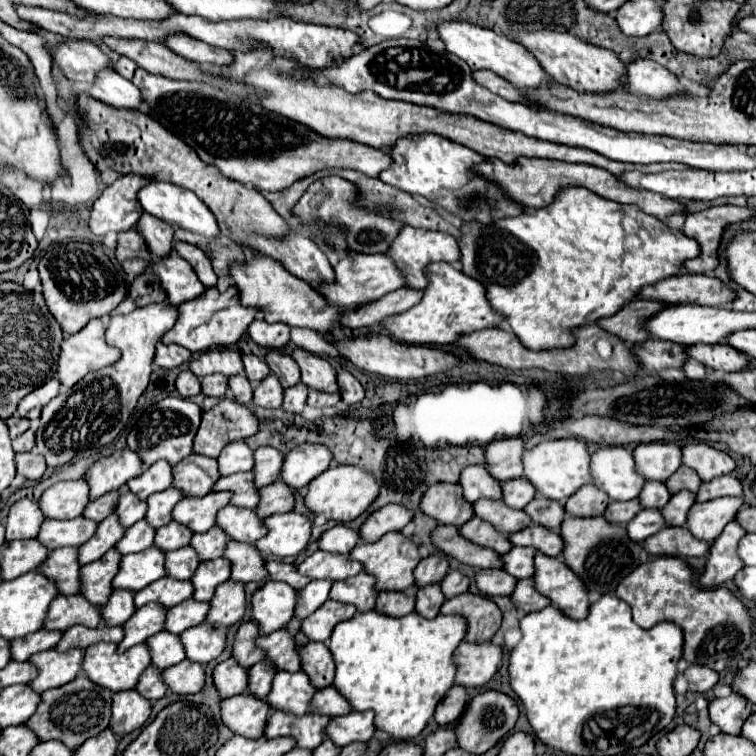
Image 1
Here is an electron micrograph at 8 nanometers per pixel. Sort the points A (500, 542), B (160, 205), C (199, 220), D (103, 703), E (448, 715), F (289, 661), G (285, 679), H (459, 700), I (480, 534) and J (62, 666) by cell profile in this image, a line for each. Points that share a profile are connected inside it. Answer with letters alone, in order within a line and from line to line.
A I
B C
D
E H
F
G
J

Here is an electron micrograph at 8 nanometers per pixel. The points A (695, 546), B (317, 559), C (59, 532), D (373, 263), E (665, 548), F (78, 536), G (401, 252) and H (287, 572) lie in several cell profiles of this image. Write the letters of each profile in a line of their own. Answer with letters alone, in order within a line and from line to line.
A E
B
C F
D
G
H

